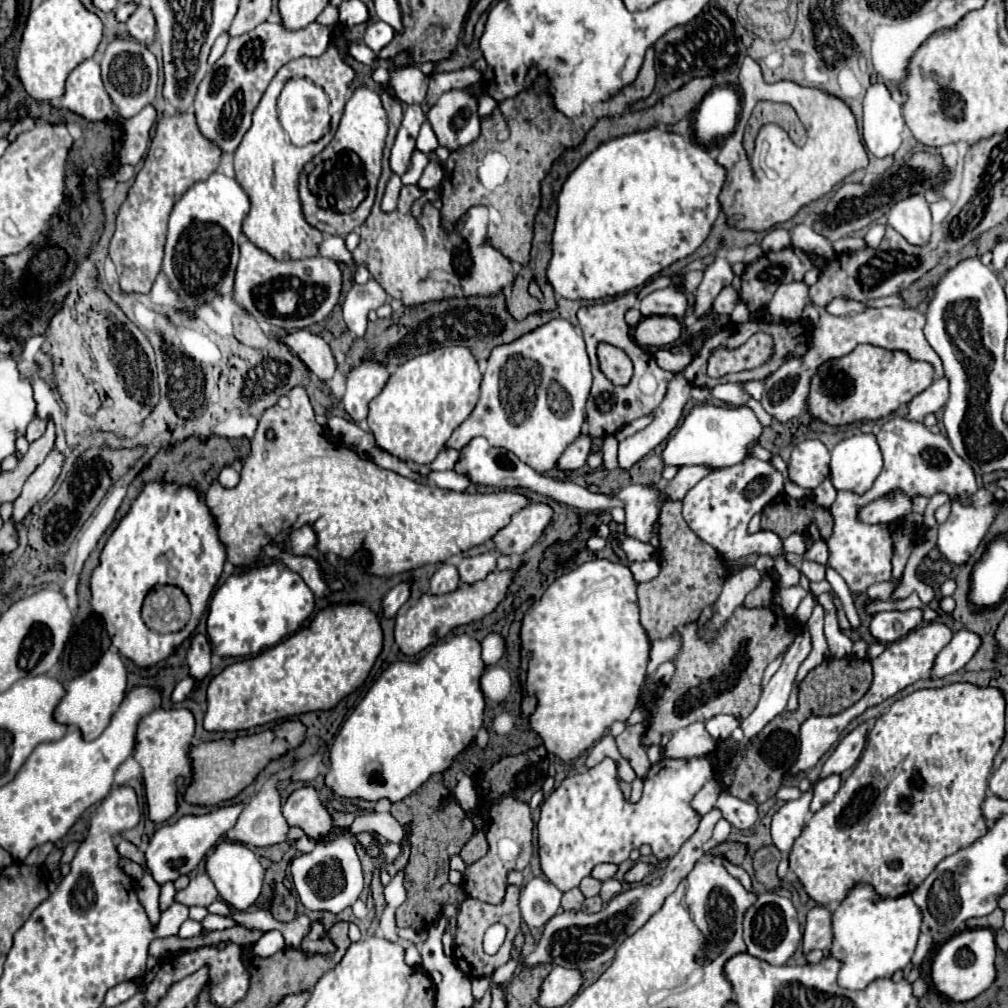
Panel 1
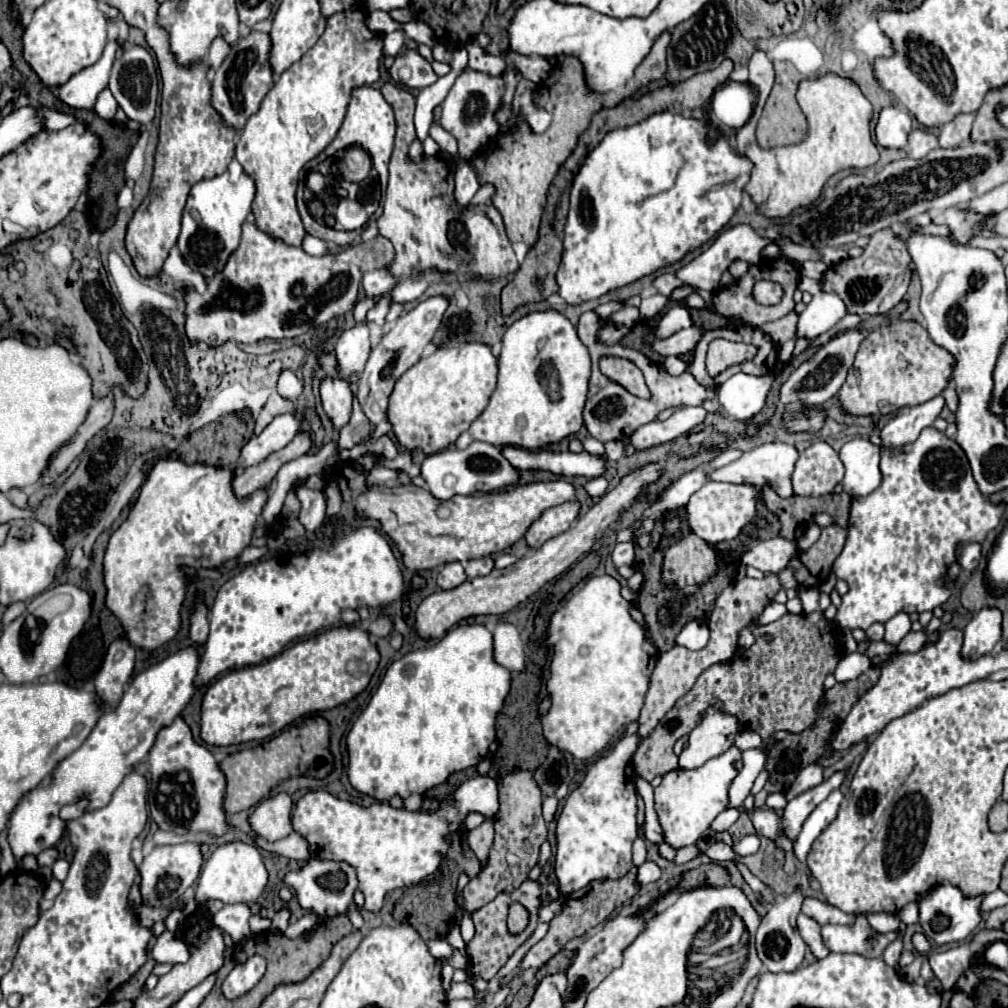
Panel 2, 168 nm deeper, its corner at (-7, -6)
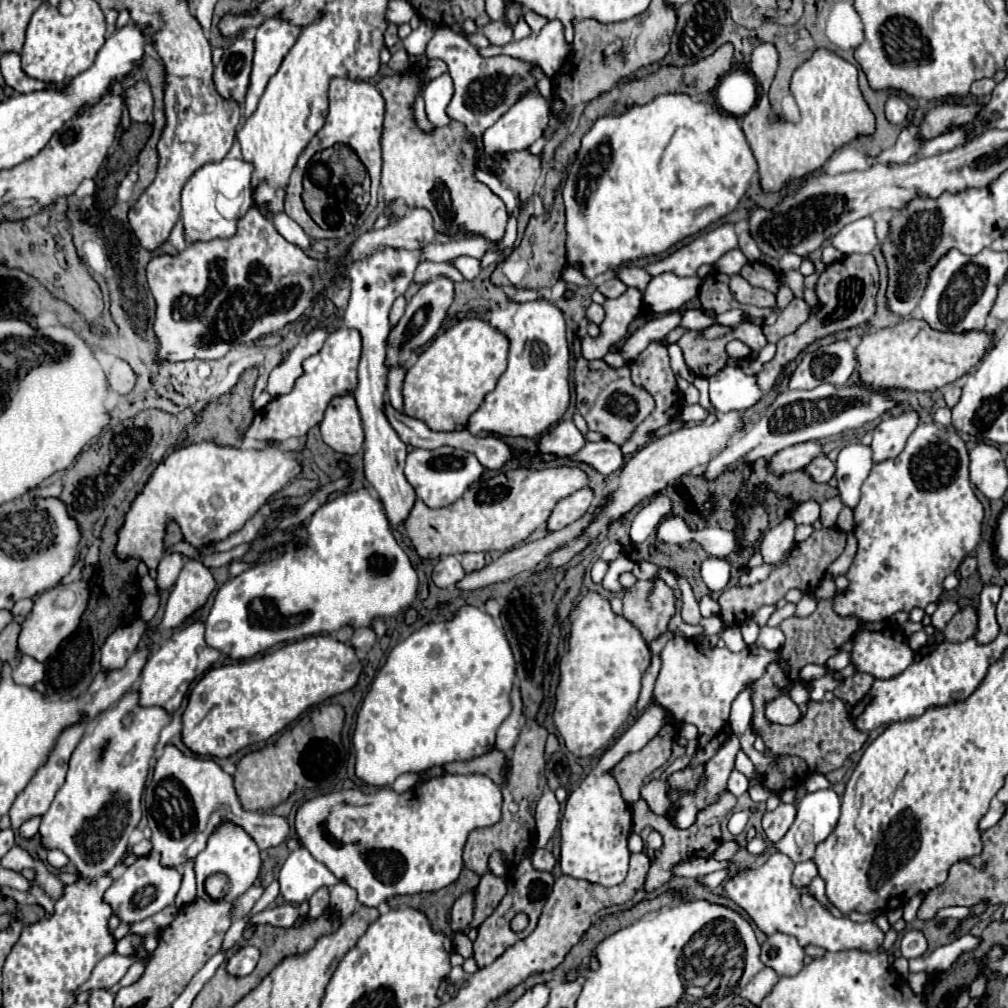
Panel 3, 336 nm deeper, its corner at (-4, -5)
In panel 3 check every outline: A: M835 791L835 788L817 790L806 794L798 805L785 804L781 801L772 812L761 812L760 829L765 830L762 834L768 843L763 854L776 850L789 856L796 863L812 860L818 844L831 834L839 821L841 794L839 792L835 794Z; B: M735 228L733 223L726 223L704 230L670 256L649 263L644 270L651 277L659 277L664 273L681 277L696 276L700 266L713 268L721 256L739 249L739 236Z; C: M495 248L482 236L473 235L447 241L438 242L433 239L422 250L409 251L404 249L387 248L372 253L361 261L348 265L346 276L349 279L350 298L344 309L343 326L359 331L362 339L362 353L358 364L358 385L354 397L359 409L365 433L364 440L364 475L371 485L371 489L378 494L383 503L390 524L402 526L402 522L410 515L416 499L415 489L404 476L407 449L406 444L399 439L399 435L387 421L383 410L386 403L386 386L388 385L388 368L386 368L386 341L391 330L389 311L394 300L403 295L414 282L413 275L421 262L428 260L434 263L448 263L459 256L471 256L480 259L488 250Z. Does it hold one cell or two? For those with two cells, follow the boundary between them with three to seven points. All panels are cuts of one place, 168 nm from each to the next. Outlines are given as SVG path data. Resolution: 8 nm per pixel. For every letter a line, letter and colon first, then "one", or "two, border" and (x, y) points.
A: two, border (796, 805), (794, 820), (774, 845), (774, 849)
B: one
C: one

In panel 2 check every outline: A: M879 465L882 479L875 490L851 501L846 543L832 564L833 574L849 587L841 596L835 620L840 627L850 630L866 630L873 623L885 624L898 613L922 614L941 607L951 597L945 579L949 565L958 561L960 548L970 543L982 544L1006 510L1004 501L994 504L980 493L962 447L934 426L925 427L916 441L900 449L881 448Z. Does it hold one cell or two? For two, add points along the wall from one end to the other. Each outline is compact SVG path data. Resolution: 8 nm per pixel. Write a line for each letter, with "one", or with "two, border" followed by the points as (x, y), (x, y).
A: one

